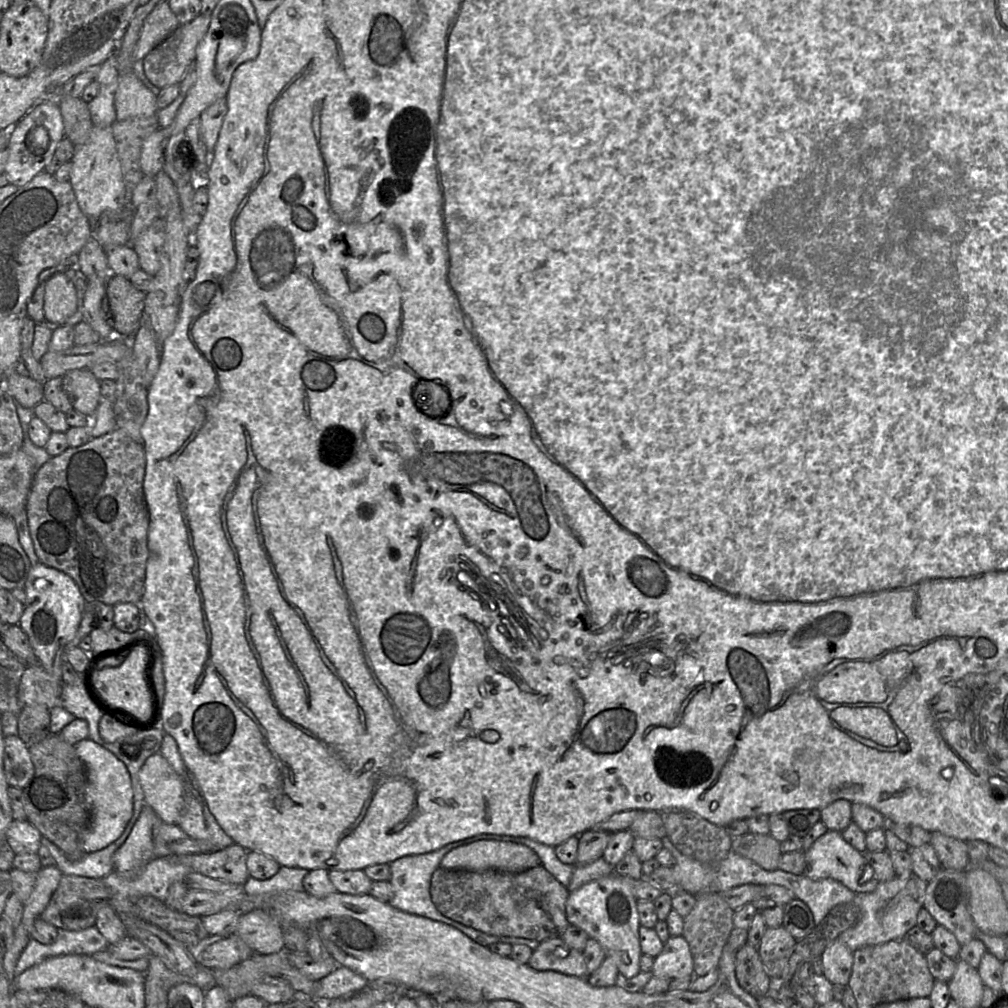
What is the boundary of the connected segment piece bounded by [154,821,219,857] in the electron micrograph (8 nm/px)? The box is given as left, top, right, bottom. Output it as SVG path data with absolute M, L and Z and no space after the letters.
M161 821L155 826L155 857L212 851L219 850L214 850L214 845L208 841L188 836L177 824L168 824Z

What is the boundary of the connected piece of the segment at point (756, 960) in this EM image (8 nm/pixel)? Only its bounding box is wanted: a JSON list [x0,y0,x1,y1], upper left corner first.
[735,943,771,998]

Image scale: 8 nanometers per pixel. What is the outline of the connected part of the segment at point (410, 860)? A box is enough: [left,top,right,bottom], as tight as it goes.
[388,840,539,951]

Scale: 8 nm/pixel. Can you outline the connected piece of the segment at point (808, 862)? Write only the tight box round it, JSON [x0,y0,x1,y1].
[803,830,879,894]

